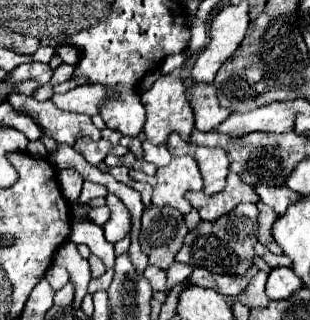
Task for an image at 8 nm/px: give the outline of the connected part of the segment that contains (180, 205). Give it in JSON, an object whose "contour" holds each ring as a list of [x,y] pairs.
{"contour":[[[172,157],[172,161],[158,167],[154,175],[152,203],[158,207],[170,205],[186,215],[192,205],[184,199],[184,195],[188,191],[200,191],[202,185],[200,169],[192,157]]]}

